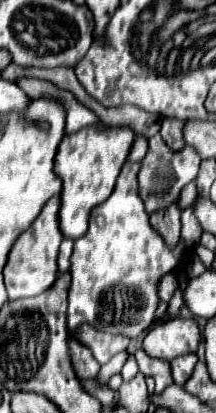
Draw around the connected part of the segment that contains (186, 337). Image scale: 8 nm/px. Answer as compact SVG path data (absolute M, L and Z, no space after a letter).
M170 318L150 328L142 348L150 358L172 360L182 354L196 352L200 330L192 318Z

